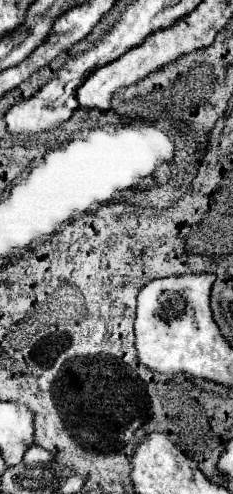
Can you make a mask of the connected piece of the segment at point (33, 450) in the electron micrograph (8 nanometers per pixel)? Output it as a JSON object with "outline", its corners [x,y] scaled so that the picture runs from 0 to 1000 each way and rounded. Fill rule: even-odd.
{"outline":[[[137,901],[103,925],[103,937],[189,937],[189,933],[215,933],[232,921],[163,901]]]}

